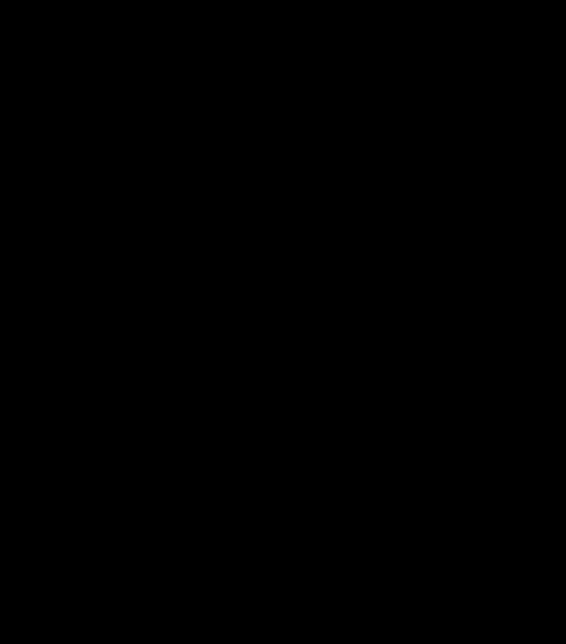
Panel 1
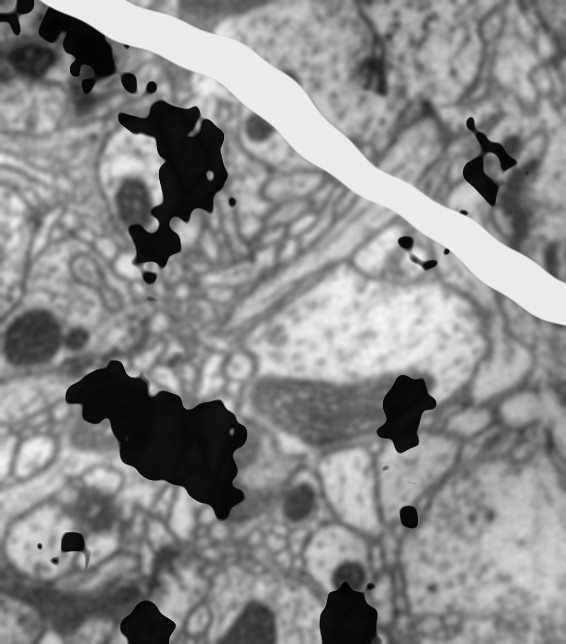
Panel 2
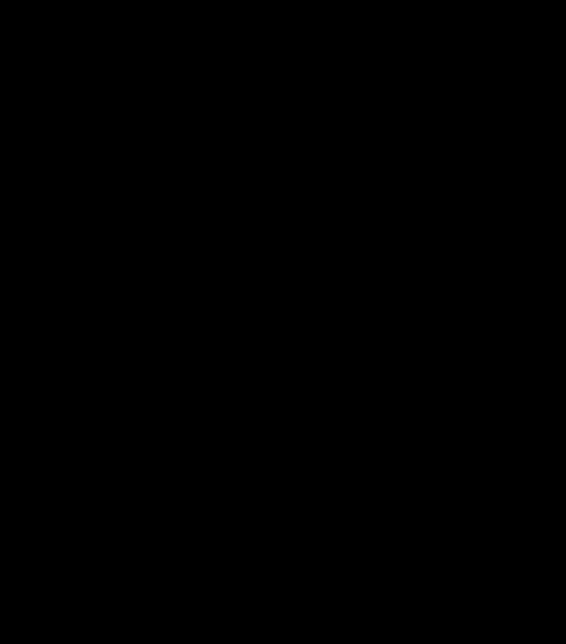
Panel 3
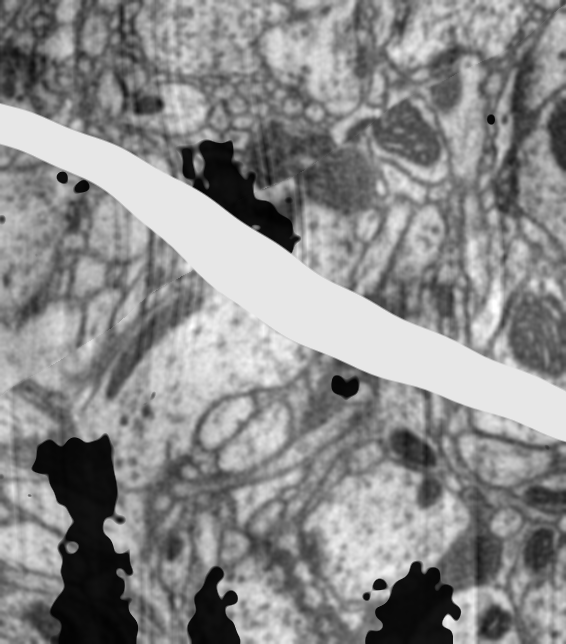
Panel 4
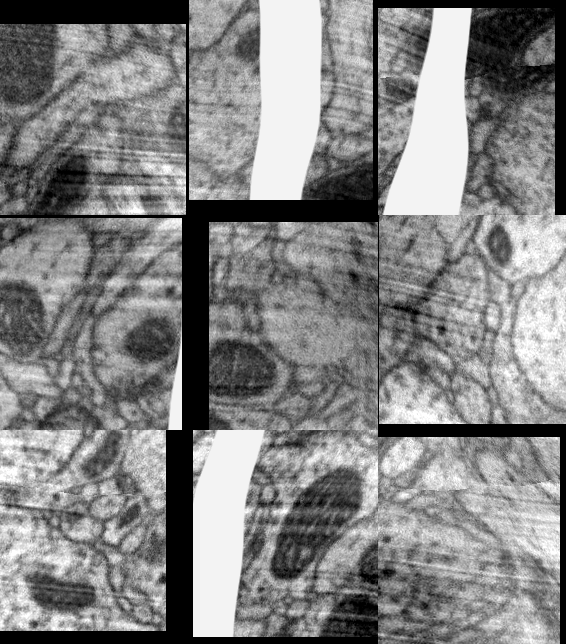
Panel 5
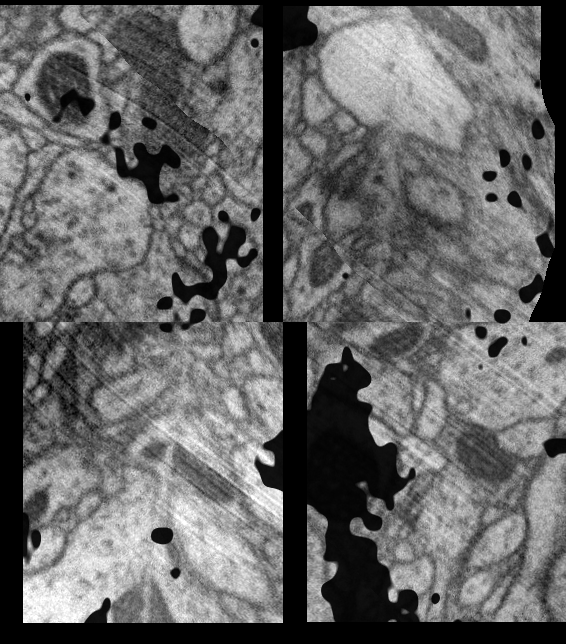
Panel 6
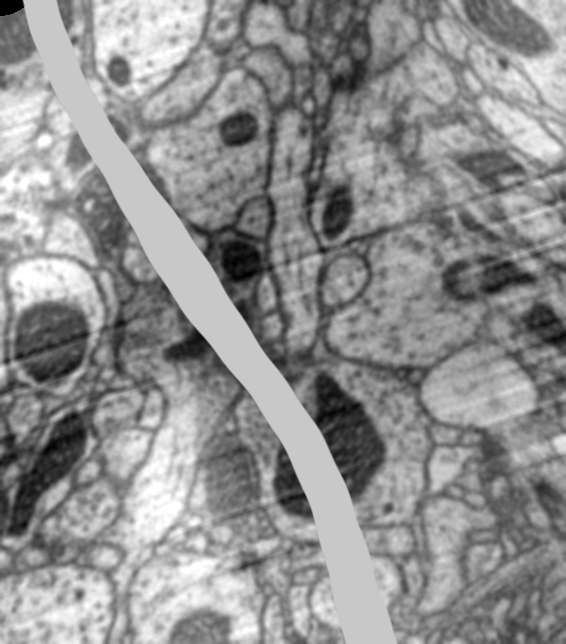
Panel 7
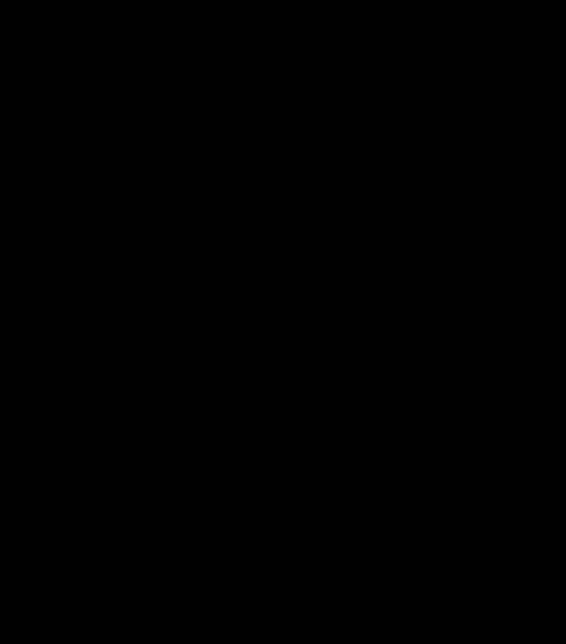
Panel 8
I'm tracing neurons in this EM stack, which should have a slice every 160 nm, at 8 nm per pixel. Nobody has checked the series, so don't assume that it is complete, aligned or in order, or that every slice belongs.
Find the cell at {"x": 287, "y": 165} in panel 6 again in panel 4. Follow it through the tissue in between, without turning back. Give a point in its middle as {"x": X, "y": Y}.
{"x": 123, "y": 222}

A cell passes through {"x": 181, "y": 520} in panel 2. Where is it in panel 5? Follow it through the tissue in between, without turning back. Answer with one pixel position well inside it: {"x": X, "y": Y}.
{"x": 144, "y": 333}

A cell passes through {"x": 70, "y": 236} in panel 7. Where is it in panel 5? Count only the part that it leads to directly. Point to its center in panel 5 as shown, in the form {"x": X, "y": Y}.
{"x": 470, "y": 400}

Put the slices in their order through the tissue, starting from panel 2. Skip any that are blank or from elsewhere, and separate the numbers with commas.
2, 4, 6, 7, 5

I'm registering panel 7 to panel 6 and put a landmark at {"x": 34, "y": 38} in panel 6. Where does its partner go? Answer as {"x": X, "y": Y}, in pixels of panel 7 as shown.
{"x": 80, "y": 450}

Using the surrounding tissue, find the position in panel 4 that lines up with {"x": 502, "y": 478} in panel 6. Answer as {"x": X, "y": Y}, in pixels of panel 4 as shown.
{"x": 343, "y": 419}

